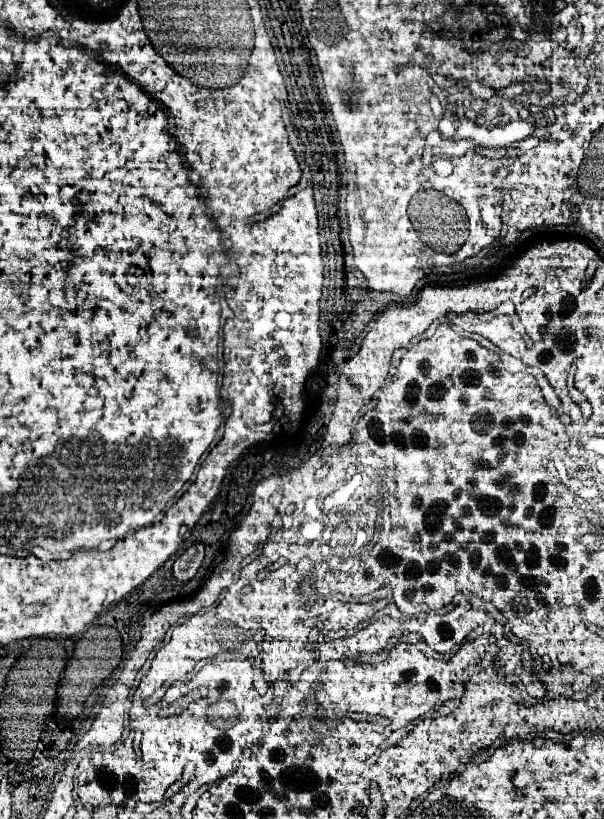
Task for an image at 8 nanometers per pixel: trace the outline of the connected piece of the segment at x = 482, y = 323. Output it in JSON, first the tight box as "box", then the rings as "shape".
{"box":[460,315,526,359],"shape":[[[462,315],[460,317],[460,327],[468,333],[478,333],[482,337],[486,337],[488,341],[492,341],[498,349],[502,349],[504,353],[516,357],[516,359],[524,359],[526,357],[526,345],[522,335],[518,335],[512,325],[510,319],[506,315],[494,317],[494,319],[484,319],[484,317],[476,317],[476,315]]]}

